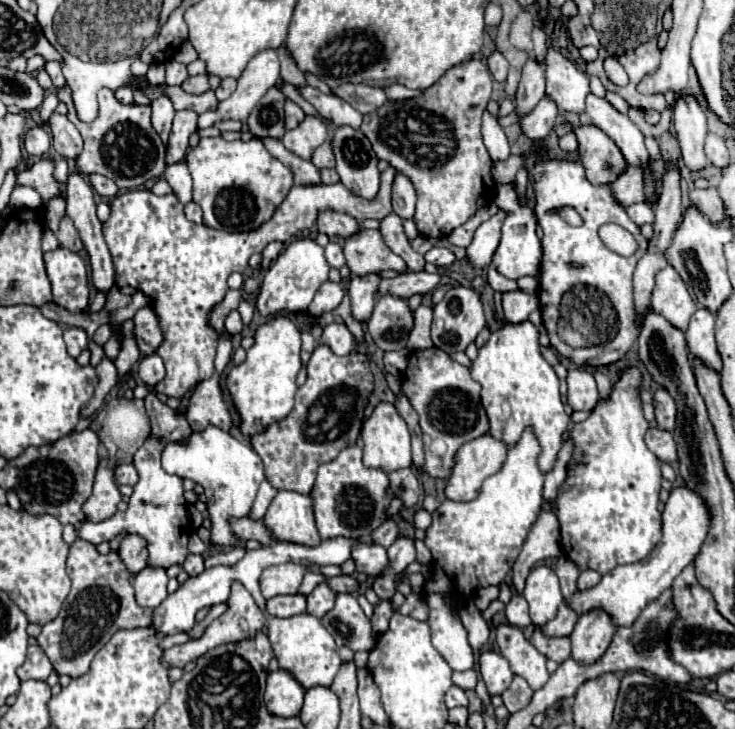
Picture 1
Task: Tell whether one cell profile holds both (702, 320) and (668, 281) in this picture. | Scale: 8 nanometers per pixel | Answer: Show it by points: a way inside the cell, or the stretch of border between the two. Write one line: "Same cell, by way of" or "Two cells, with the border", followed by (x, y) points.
Two cells, with the border (685, 333), (687, 327), (689, 327), (689, 323), (692, 319), (692, 316), (695, 314), (695, 311), (699, 307)

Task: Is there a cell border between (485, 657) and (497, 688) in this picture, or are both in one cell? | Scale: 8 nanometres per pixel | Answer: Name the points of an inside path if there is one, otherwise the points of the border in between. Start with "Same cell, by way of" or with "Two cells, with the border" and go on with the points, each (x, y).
Same cell, by way of (489, 673)

